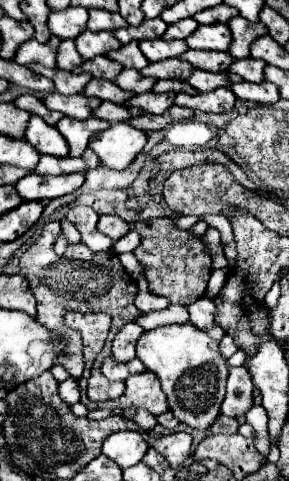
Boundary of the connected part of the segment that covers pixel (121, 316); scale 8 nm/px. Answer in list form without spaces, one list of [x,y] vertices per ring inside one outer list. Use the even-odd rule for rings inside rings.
[[[48,222],[40,234],[40,238],[20,256],[20,272],[28,280],[32,294],[36,296],[38,302],[38,314],[36,322],[48,328],[50,332],[56,332],[60,340],[64,340],[64,346],[68,352],[60,356],[58,364],[68,370],[68,374],[78,380],[82,372],[82,342],[76,332],[72,332],[68,326],[62,322],[62,314],[66,310],[76,310],[76,312],[106,312],[112,316],[112,328],[108,334],[108,342],[98,354],[94,366],[92,366],[92,376],[88,378],[88,400],[92,402],[106,402],[114,400],[125,391],[125,382],[110,382],[100,374],[100,364],[104,358],[110,356],[110,340],[114,334],[126,324],[132,322],[140,310],[134,306],[134,294],[136,294],[136,280],[124,272],[124,266],[118,260],[118,254],[114,252],[92,252],[86,244],[74,244],[68,246],[64,256],[58,256],[54,252],[54,240],[60,234],[60,222]]]

